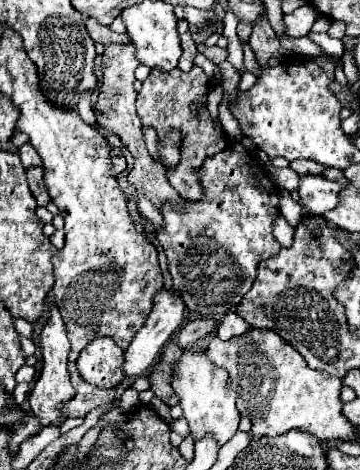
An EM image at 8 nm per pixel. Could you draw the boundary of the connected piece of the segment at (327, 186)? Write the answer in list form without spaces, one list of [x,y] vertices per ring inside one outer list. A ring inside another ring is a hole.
[[[302,176],[300,178],[300,196],[304,206],[312,212],[322,216],[324,212],[328,212],[330,208],[338,206],[338,196],[344,190],[342,184],[336,184],[332,180],[326,180],[322,176]]]

